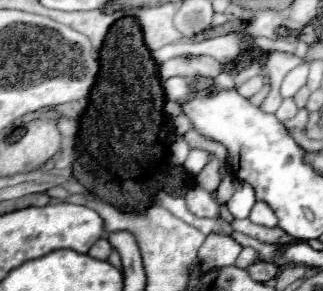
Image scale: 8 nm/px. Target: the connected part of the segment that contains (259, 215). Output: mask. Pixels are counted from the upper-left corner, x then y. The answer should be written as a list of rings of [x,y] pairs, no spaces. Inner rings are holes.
[[[261,201],[255,203],[249,217],[252,222],[261,226],[276,227],[276,225],[278,225],[278,219],[276,219],[276,215],[272,213],[272,209]]]

